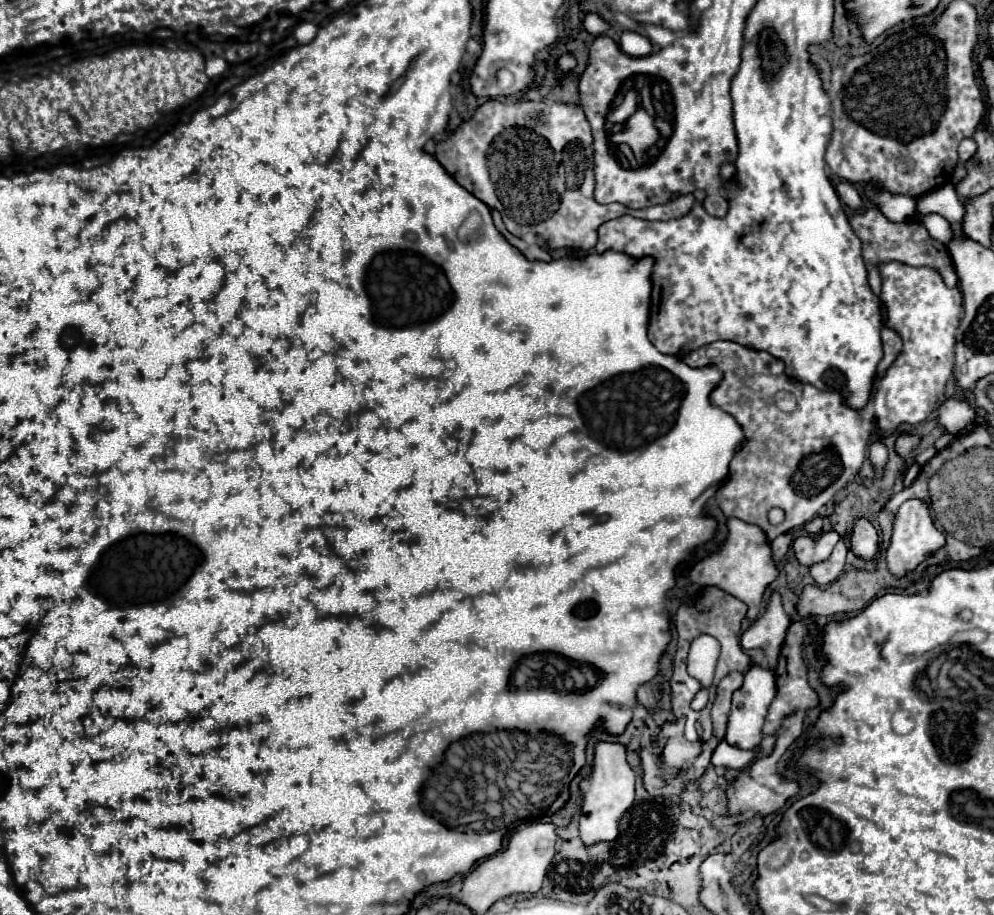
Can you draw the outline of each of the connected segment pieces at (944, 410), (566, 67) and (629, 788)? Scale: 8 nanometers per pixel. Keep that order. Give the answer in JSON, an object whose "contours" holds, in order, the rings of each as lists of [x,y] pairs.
{"contours":[[[[958,398],[946,400],[938,406],[938,418],[940,424],[950,432],[956,434],[960,432],[966,424],[974,422],[974,408],[970,402],[958,402]]],[[[564,54],[560,60],[557,61],[556,73],[558,77],[564,77],[572,71],[577,65],[576,58],[572,54]]],[[[596,744],[594,768],[590,780],[582,780],[580,788],[584,792],[582,816],[580,816],[580,836],[584,844],[614,842],[620,834],[620,820],[632,808],[634,802],[634,784],[636,776],[626,762],[626,748],[622,744]]]]}

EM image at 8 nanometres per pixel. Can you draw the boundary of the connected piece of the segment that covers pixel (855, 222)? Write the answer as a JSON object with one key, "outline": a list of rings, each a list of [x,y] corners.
{"outline":[[[868,208],[866,212],[856,212],[850,218],[850,224],[852,224],[856,236],[862,240],[862,256],[864,256],[864,264],[868,268],[868,280],[870,280],[870,286],[872,286],[874,294],[880,294],[880,282],[882,282],[878,266],[886,264],[886,262],[892,262],[892,260],[908,264],[908,266],[934,268],[936,272],[940,272],[940,276],[942,276],[942,280],[948,288],[958,286],[958,276],[956,276],[956,270],[950,262],[950,254],[948,254],[946,244],[930,238],[928,230],[916,218],[908,218],[904,222],[894,224],[894,222],[888,222],[882,216],[880,210]]]}

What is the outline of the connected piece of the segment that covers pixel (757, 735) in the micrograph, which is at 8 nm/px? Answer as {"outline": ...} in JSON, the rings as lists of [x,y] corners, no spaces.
{"outline":[[[752,664],[750,670],[744,674],[744,686],[734,692],[732,698],[732,712],[728,720],[728,734],[726,742],[736,748],[754,748],[762,740],[762,726],[768,712],[768,706],[772,702],[772,696],[776,694],[776,680],[770,670],[762,670],[760,666]]]}

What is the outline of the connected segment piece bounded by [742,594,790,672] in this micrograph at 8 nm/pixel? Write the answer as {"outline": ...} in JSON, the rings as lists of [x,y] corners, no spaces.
{"outline":[[[774,594],[768,602],[766,614],[758,618],[744,634],[742,634],[742,648],[762,648],[766,652],[768,668],[774,672],[780,648],[784,644],[786,632],[790,626],[788,614],[782,610],[780,596]]]}

